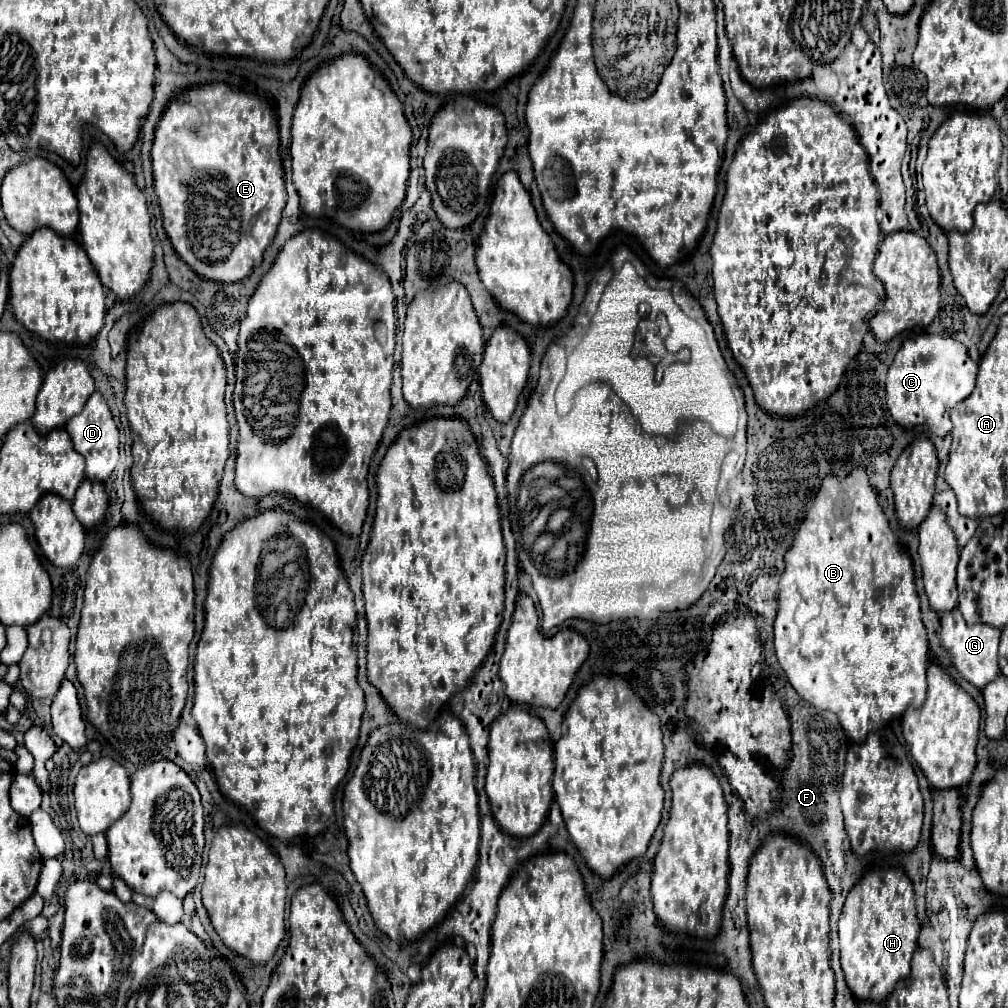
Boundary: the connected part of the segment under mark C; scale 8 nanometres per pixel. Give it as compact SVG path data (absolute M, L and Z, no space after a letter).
M920 335L916 339L904 341L900 351L896 353L892 365L888 367L886 375L886 403L888 409L894 417L894 421L902 429L912 429L916 425L926 425L934 435L946 437L952 431L952 421L950 421L950 409L964 401L976 387L976 377L978 377L978 365L970 359L966 347L950 337L934 337L934 335Z

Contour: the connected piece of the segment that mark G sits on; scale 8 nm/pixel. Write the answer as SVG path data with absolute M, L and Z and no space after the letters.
M958 609L942 613L940 623L942 623L940 643L950 653L952 665L958 669L958 673L968 683L972 683L976 689L982 691L984 685L988 685L992 679L996 679L1000 675L1000 669L998 669L998 641L1000 641L1002 631L996 629L996 627L988 627L984 623L966 625L966 621L960 615Z

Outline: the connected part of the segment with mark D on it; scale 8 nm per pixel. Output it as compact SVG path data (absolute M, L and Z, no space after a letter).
M94 391L92 399L88 399L88 403L84 405L84 411L66 423L66 431L72 439L74 449L86 459L86 479L104 483L118 461L118 429L106 405L106 399L98 391Z

